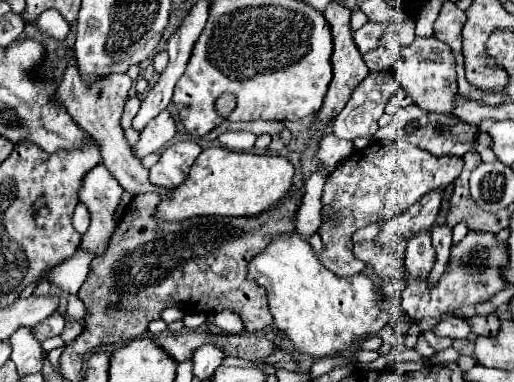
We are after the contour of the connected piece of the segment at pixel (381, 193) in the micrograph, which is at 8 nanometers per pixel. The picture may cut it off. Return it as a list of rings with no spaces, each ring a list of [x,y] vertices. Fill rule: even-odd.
[[[376,141],[366,149],[356,149],[354,155],[350,155],[324,185],[324,215],[338,211],[338,225],[332,227],[330,223],[324,223],[320,229],[320,237],[326,243],[326,249],[320,255],[322,265],[338,277],[352,277],[362,273],[364,263],[352,257],[352,235],[378,219],[400,215],[400,211],[406,211],[430,189],[448,187],[454,179],[458,179],[462,165],[464,163],[460,157],[436,157],[408,141]]]

